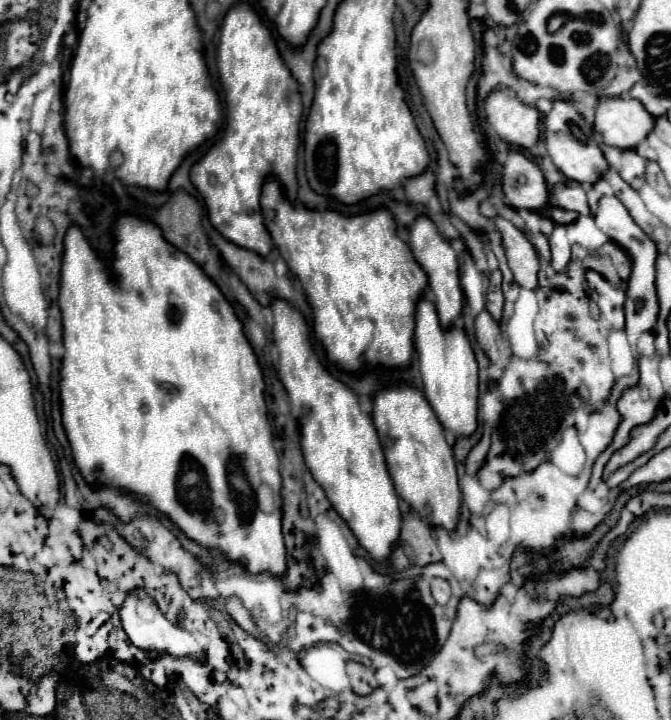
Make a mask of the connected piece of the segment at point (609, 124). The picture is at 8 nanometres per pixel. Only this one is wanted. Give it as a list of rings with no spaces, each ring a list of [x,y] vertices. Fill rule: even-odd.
[[[603,98],[597,106],[595,114],[595,130],[603,136],[603,144],[615,148],[635,148],[655,126],[655,118],[641,106],[639,100],[633,98]]]

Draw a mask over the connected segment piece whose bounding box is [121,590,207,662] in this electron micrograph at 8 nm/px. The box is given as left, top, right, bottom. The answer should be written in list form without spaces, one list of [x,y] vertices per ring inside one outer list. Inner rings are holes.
[[[133,590],[127,600],[121,606],[121,622],[123,628],[127,632],[127,636],[131,638],[131,642],[147,652],[157,652],[159,656],[163,654],[171,654],[173,658],[193,658],[199,662],[205,662],[207,652],[201,648],[201,644],[193,638],[193,634],[189,634],[187,630],[171,624],[161,610],[157,608],[157,604],[153,602],[153,598],[149,598],[149,594],[145,590]]]

